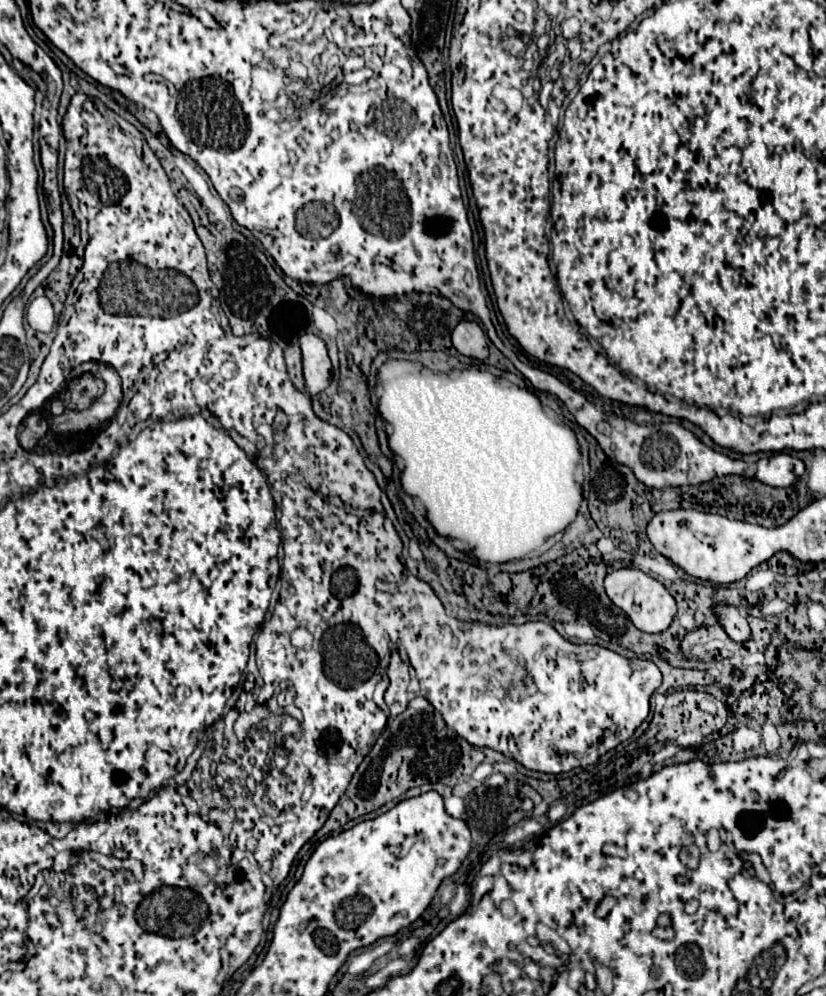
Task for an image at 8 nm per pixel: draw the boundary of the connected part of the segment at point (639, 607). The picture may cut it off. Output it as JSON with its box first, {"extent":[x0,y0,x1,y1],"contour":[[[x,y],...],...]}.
{"extent":[605,568,675,633],"contour":[[[621,568],[607,574],[605,592],[611,598],[611,602],[617,604],[631,618],[631,622],[643,632],[660,633],[668,628],[675,617],[675,608],[669,608],[673,606],[671,602],[675,602],[669,590],[661,582],[657,582],[655,578],[647,576],[637,568]]]}

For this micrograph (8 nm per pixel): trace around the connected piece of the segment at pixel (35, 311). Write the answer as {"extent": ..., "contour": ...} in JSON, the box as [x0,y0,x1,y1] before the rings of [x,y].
{"extent":[27,296,55,332],"contour":[[[45,296],[35,298],[27,306],[27,322],[33,330],[49,332],[55,323],[55,313],[51,302]]]}

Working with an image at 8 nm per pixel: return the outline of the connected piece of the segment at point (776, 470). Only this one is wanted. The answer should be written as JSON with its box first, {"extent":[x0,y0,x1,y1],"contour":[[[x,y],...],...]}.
{"extent":[755,452,805,488],"contour":[[[779,452],[779,454],[773,454],[769,458],[761,458],[757,462],[755,478],[761,480],[763,484],[769,484],[769,486],[787,488],[803,472],[805,472],[803,460],[799,460],[799,458],[795,458],[795,456],[787,454],[787,452]]]}

